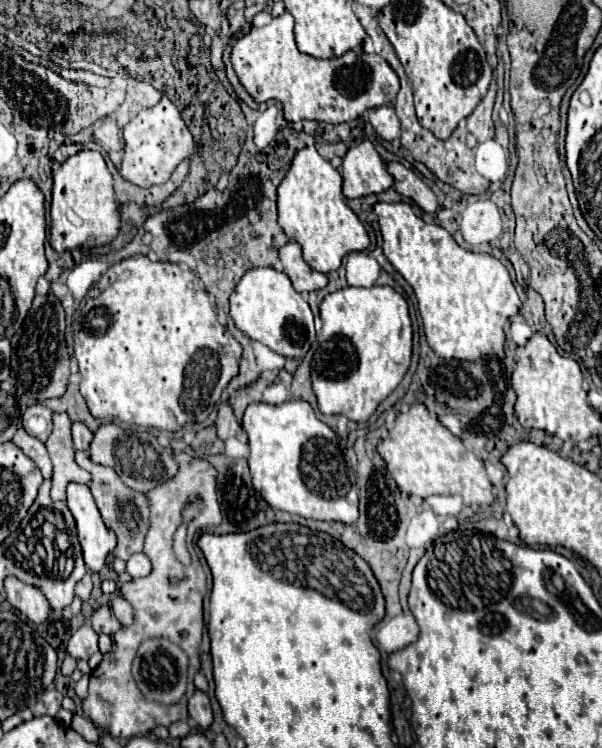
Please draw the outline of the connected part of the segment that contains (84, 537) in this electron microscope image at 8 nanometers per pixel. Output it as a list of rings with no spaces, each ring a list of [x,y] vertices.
[[[68,483],[66,505],[72,511],[76,527],[78,527],[78,539],[84,551],[86,567],[98,573],[108,553],[116,547],[116,537],[112,531],[106,529],[88,485]]]

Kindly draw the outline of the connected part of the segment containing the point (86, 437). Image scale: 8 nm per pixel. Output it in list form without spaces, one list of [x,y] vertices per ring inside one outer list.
[[[74,421],[72,423],[72,439],[74,439],[74,447],[76,449],[88,451],[88,443],[92,439],[92,431],[82,421]]]

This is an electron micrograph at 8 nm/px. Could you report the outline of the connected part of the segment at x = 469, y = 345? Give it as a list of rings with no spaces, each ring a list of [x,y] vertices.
[[[376,203],[384,255],[412,285],[424,323],[428,345],[438,357],[478,361],[490,355],[504,357],[504,323],[522,305],[508,269],[488,253],[462,249],[440,225],[428,225],[414,215],[408,203]]]

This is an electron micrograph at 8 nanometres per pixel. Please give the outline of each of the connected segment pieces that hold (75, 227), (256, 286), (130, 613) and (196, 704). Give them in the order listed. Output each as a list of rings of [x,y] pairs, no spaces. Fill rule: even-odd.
[[[80,151],[68,157],[54,173],[52,185],[52,223],[50,245],[54,251],[70,251],[74,247],[96,247],[110,243],[118,235],[118,201],[112,189],[112,175],[98,151]]]
[[[256,267],[246,271],[230,295],[230,317],[250,339],[260,341],[288,359],[302,359],[316,337],[310,305],[292,287],[290,277],[272,267]]]
[[[116,595],[110,601],[110,609],[112,609],[112,613],[116,615],[116,619],[122,625],[132,625],[134,623],[134,609],[132,609],[132,605],[122,595]]]
[[[196,691],[190,701],[188,701],[188,713],[192,717],[192,721],[198,725],[198,729],[206,731],[212,725],[212,707],[210,707],[210,699],[206,697],[206,693]]]

